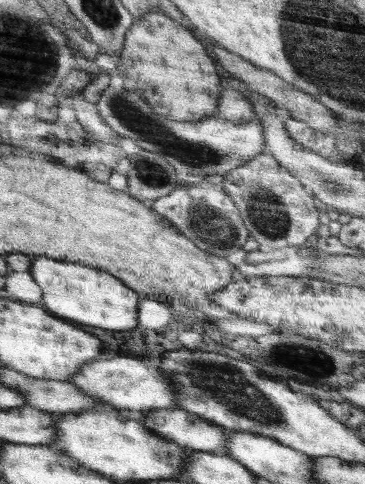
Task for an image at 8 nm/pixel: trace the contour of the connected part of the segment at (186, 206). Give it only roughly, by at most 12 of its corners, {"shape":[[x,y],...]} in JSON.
{"shape":[[207,180],[152,207],[221,258],[249,237],[234,200]]}

